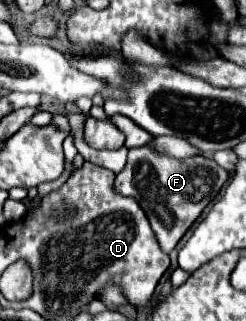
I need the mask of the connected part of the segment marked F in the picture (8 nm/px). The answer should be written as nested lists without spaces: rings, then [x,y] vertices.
[[[144,145],[128,151],[126,167],[116,175],[114,187],[120,195],[134,197],[140,203],[162,251],[170,253],[226,181],[228,171],[222,169],[212,157],[196,155],[188,159],[176,159],[152,149],[150,145]]]

